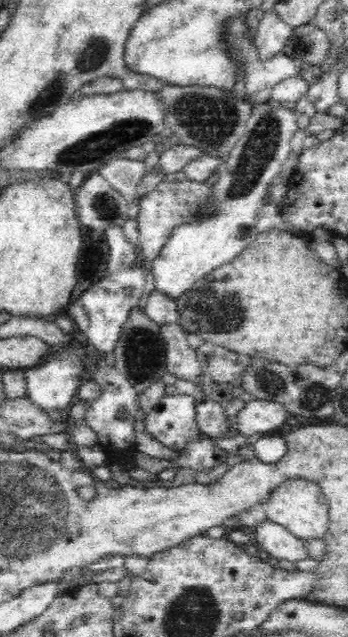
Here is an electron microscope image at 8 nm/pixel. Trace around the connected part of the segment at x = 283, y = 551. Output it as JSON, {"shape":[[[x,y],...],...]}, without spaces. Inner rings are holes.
{"shape":[[[266,519],[256,527],[256,539],[258,547],[262,551],[270,553],[270,557],[278,561],[286,560],[292,564],[298,564],[302,560],[308,560],[308,541],[291,535],[286,528],[278,526],[270,519]]]}

